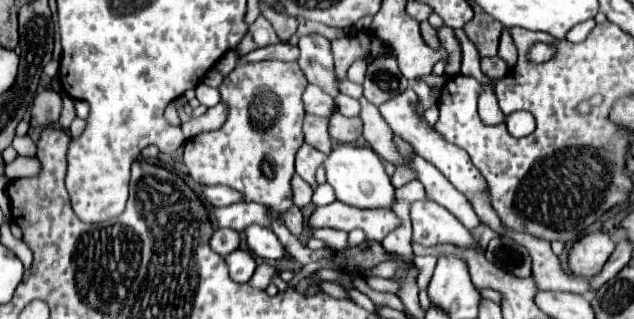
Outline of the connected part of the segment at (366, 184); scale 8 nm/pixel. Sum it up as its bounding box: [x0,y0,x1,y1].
[323,144,393,208]

